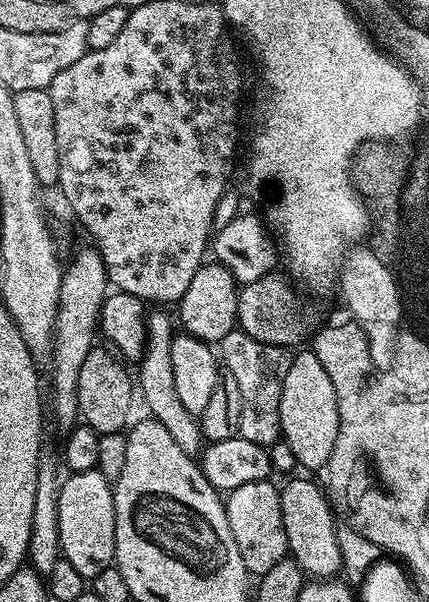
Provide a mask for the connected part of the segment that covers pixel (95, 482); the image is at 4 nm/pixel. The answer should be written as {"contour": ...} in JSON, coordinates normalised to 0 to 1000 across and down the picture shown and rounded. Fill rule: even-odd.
{"contour":[[[224,781],[175,784],[142,799],[138,821],[138,900],[149,930],[212,967],[268,930],[268,841],[263,804]]]}

